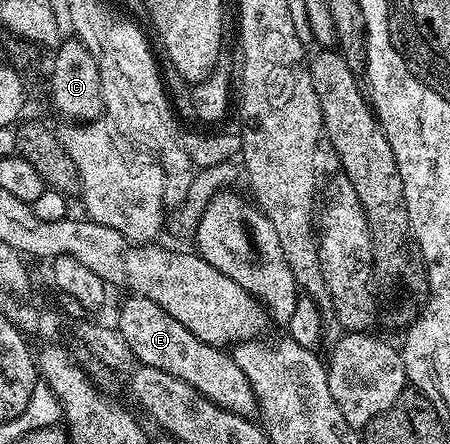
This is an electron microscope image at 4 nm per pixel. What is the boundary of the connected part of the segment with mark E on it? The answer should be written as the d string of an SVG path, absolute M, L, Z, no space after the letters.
M139 296L125 298L128 299L121 304L120 311L117 312L116 320L114 320L114 326L120 330L121 336L125 338L130 352L135 355L135 361L139 365L158 368L162 372L170 372L170 376L178 376L178 380L186 380L186 384L190 384L190 388L194 388L214 404L218 404L238 416L250 419L257 417L258 407L254 388L250 388L250 380L246 380L246 372L242 372L242 368L238 368L238 364L234 364L231 353L227 349L211 346L198 340L198 336L194 336L194 332L190 332L181 322L174 320L174 316L170 316L170 312L166 312L158 304L154 304L154 300Z

